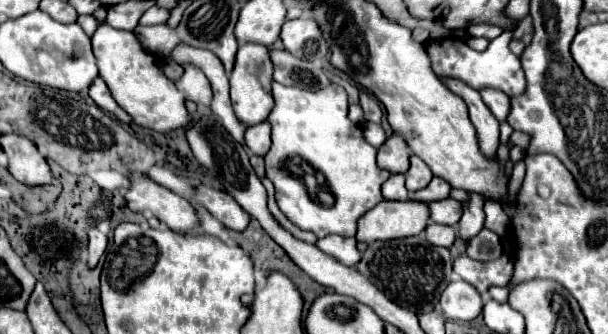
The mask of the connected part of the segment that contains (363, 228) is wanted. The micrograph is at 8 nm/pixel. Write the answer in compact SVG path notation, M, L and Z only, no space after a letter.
M382 200L358 220L358 242L392 240L420 234L428 224L428 206L424 202L388 202Z

